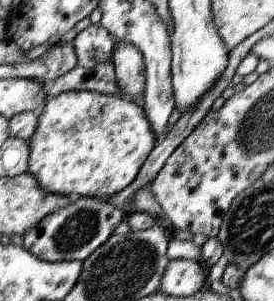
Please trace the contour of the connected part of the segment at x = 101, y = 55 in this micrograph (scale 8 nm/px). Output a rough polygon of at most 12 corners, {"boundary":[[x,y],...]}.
{"boundary":[[99,23],[72,42],[78,65],[95,67],[112,57],[115,41]]}

